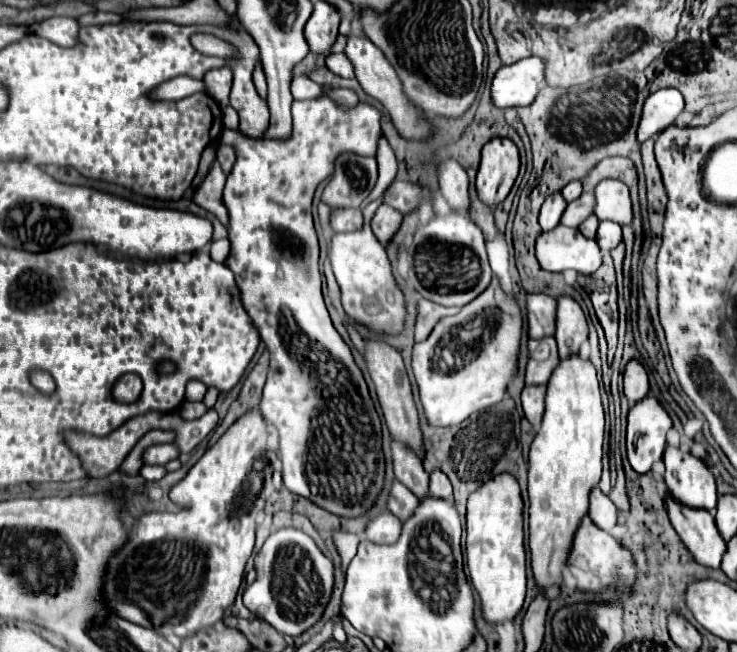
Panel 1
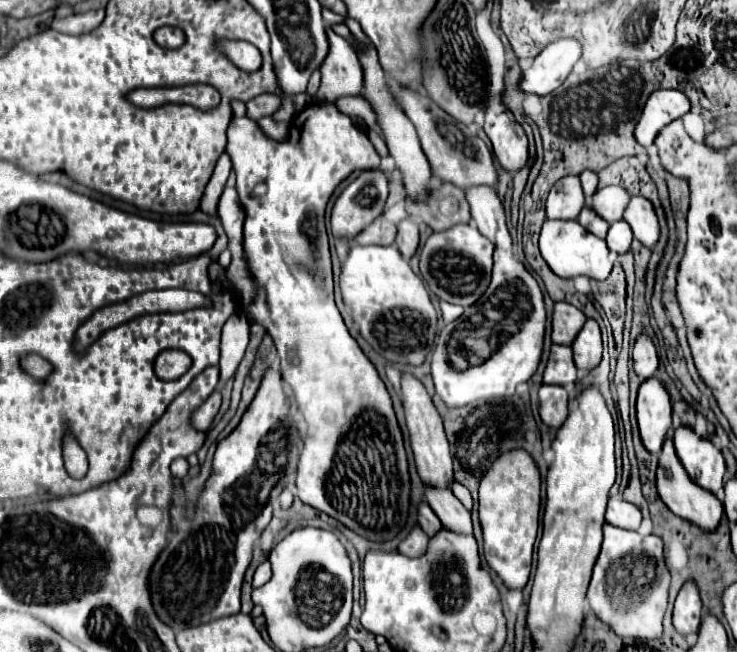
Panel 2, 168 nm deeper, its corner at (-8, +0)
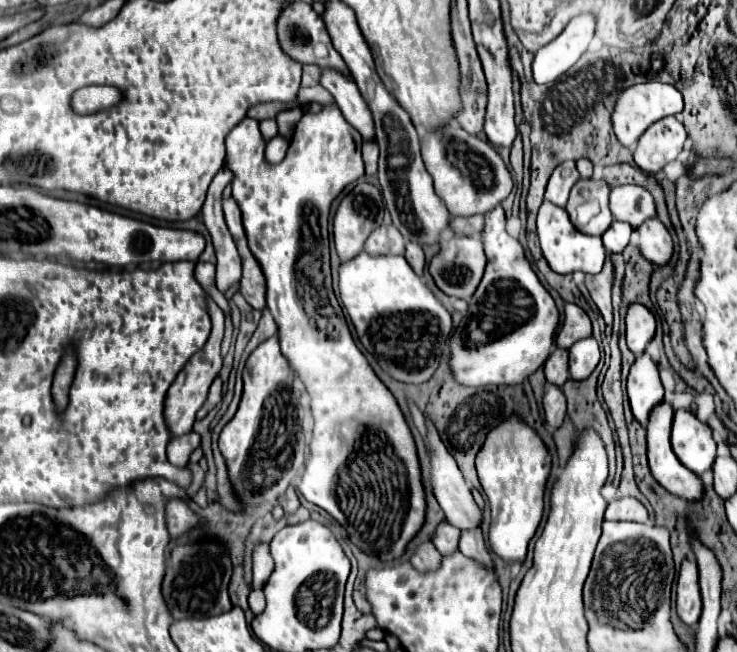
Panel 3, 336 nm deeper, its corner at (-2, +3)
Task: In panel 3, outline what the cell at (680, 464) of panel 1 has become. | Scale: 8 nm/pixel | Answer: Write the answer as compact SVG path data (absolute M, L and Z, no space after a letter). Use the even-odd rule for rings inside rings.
M689 409L675 411L671 445L679 461L695 475L703 475L707 469L713 467L715 439L711 435L711 429Z

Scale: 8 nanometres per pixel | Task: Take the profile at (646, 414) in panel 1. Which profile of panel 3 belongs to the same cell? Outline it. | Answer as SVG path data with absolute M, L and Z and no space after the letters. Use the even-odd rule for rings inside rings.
M641 353L631 365L627 377L627 395L635 419L641 425L647 425L651 409L663 401L663 385L659 381L659 369L649 357L649 353Z

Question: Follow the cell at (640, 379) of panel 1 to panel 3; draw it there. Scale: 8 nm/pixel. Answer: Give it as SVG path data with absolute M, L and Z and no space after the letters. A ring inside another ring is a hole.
M631 303L627 307L625 323L627 323L627 345L635 355L641 355L647 343L655 335L655 325L657 325L655 315L645 305Z

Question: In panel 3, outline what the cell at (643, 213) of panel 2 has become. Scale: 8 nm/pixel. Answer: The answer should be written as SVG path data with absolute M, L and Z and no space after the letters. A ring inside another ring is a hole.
M659 219L645 221L639 229L639 251L657 267L663 267L673 257L673 239Z

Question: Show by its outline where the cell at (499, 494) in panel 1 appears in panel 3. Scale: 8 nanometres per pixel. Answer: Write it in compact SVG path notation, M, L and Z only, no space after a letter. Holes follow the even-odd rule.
M507 417L491 433L477 457L477 473L481 487L491 505L489 545L501 559L513 563L523 561L527 545L533 539L545 507L545 483L551 473L551 455L539 433L523 421L523 417Z

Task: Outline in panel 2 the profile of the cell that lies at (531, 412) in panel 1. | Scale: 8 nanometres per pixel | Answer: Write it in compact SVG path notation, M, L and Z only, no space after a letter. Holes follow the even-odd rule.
M547 386L539 388L539 416L551 426L559 428L567 418L567 390L563 386Z

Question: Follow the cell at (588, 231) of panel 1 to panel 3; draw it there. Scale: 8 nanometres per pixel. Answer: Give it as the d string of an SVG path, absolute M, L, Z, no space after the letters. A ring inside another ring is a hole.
M579 179L571 189L567 213L571 223L585 235L603 235L613 221L609 209L611 187L601 179Z

